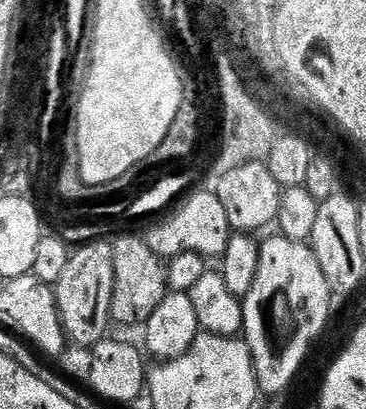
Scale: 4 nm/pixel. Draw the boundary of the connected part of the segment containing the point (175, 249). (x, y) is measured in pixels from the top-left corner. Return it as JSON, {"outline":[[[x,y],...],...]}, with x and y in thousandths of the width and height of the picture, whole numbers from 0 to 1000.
{"outline":[[[530,465],[464,535],[393,567],[391,582],[402,589],[402,601],[440,633],[459,638],[489,628],[489,619],[544,619],[571,638],[612,626],[631,582],[620,518],[609,513],[590,465],[557,465],[538,469]]]}

